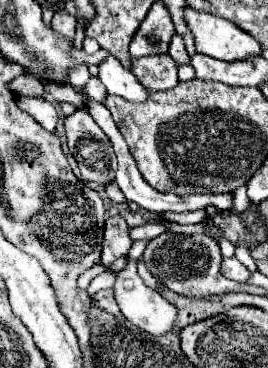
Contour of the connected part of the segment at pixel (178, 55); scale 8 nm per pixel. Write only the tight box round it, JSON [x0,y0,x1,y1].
[169,34,189,64]

